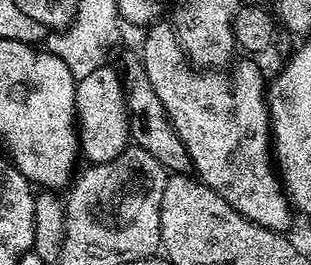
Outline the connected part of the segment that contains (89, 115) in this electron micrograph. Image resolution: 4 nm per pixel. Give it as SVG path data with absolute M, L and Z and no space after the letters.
M109 66L91 71L76 81L76 122L80 138L80 151L89 165L105 164L129 147L128 107L124 97L121 73Z

